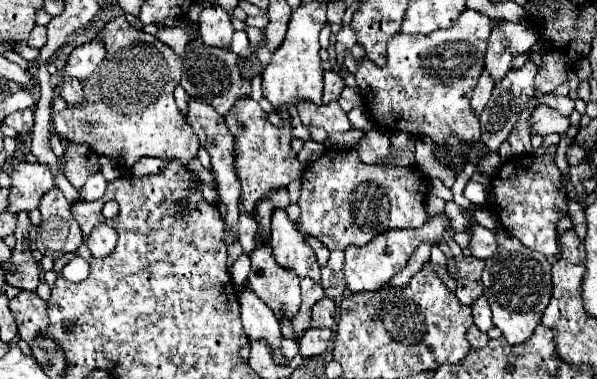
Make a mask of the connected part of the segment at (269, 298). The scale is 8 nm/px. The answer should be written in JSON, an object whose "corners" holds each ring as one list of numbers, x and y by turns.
{"corners":[[260,245,250,255,252,267,248,273,250,289,276,313,280,319,280,311,286,311,286,317,292,319,300,307,300,279,298,275,290,275,286,267,278,267,274,263,274,253,270,245]]}

